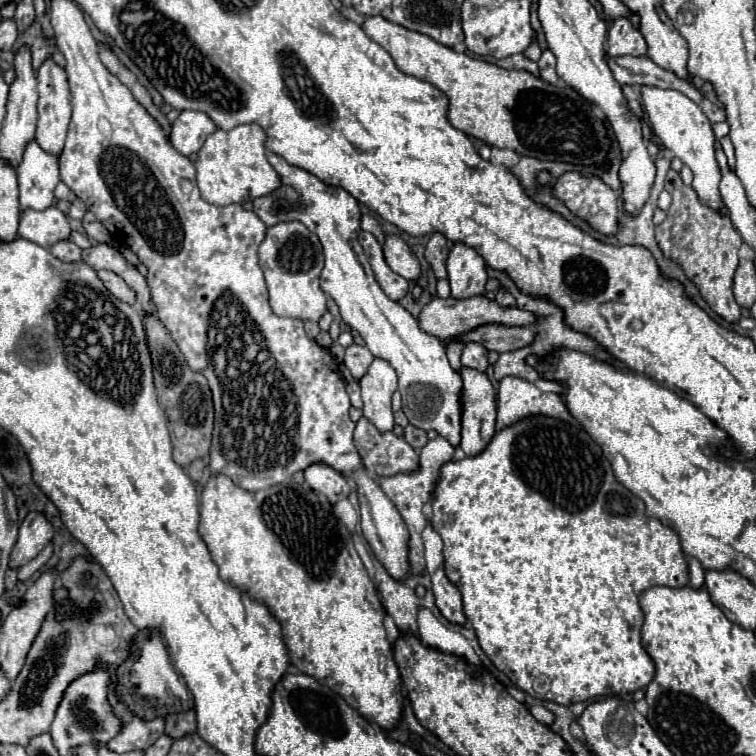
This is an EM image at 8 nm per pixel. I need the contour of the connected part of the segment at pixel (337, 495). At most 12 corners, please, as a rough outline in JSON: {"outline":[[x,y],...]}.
{"outline":[[324,462],[310,464],[304,478],[330,502],[348,498],[346,476]]}

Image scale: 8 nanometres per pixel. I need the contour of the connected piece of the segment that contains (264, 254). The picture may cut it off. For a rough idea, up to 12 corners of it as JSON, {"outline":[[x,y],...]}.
{"outline":[[302,222],[268,228],[260,268],[278,316],[318,322],[322,244]]}

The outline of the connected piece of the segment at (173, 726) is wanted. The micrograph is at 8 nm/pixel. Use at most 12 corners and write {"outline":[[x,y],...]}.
{"outline":[[196,714],[166,716],[166,736],[172,740],[196,732]]}

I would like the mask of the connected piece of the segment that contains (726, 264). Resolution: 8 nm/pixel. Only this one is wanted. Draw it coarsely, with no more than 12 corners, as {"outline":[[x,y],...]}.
{"outline":[[670,170],[664,256],[718,316],[738,322],[732,296],[740,234]]}

